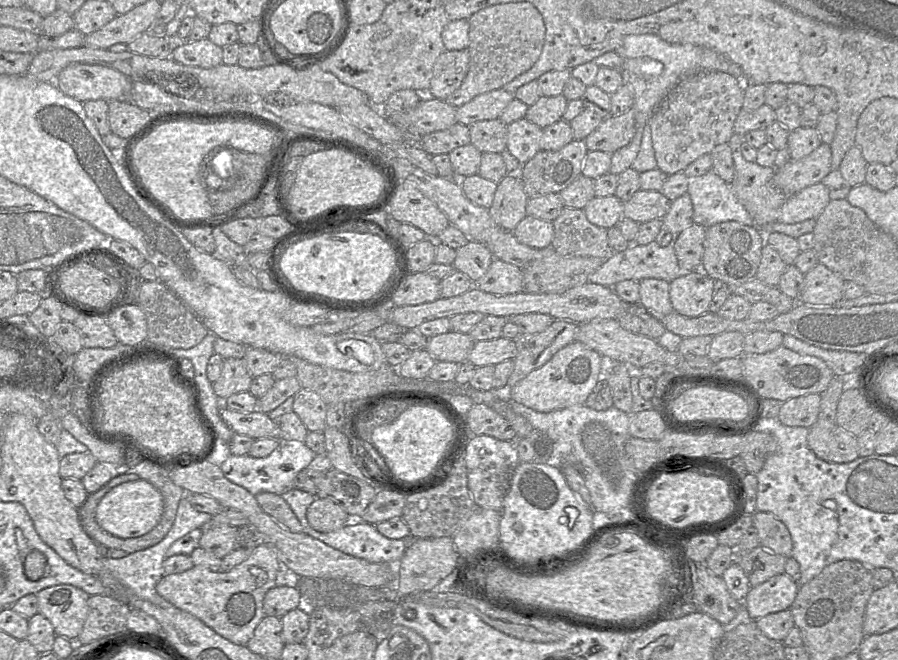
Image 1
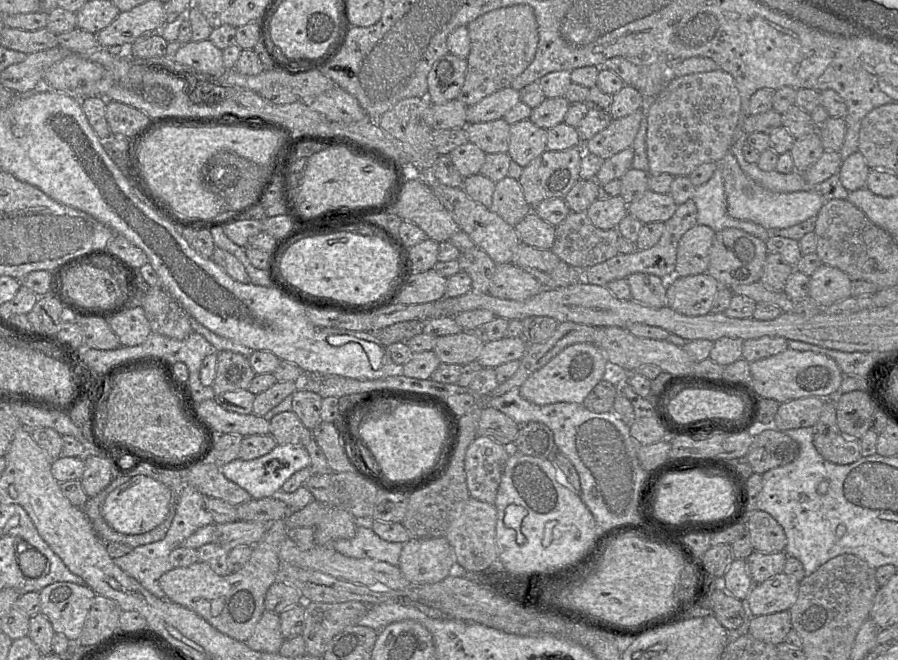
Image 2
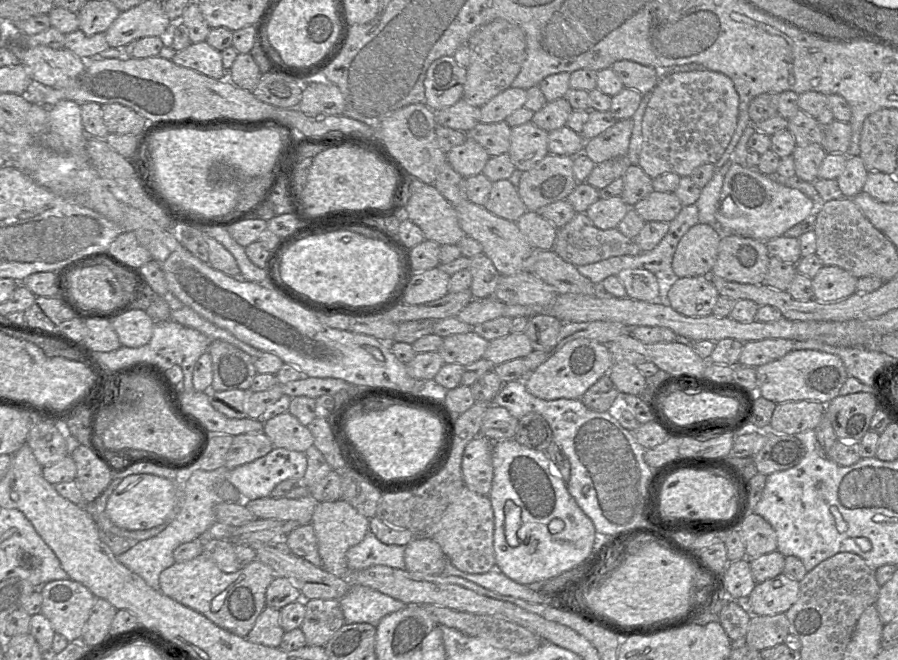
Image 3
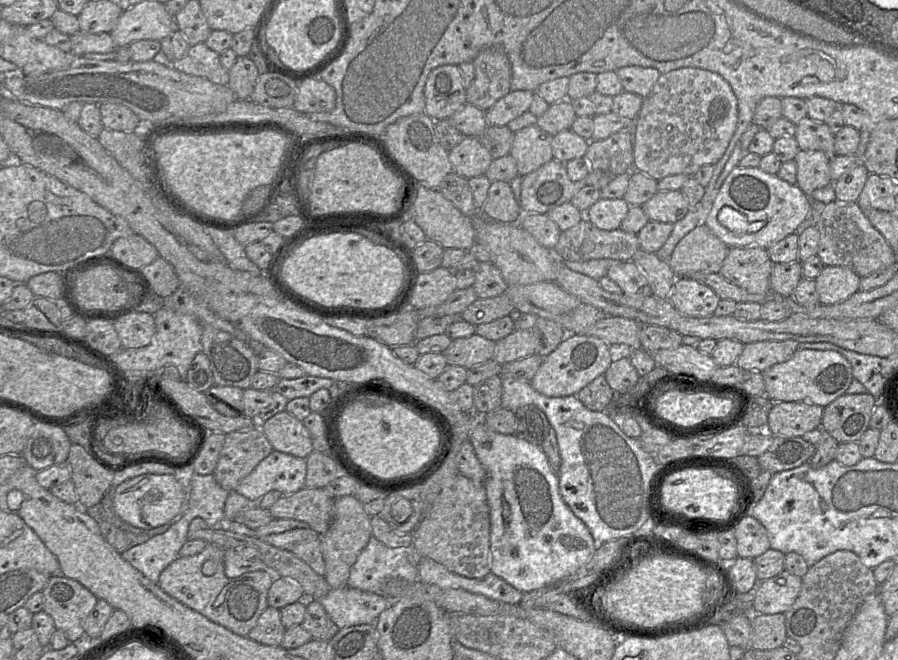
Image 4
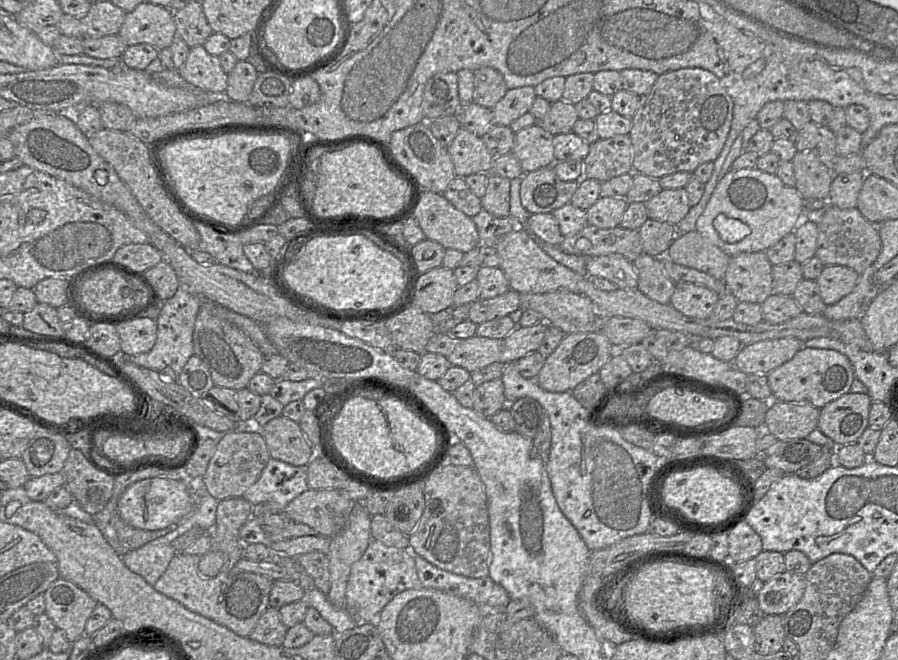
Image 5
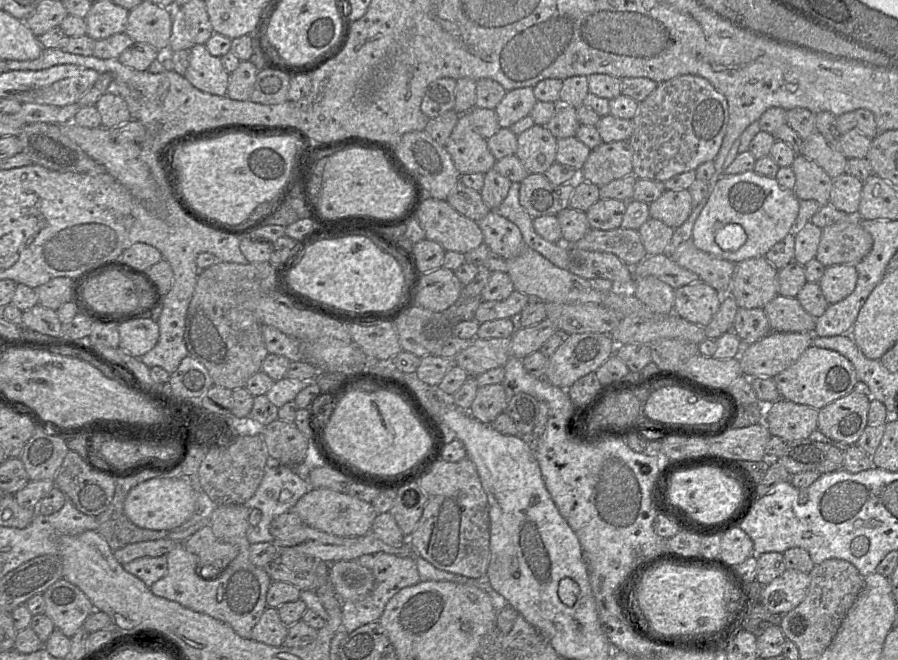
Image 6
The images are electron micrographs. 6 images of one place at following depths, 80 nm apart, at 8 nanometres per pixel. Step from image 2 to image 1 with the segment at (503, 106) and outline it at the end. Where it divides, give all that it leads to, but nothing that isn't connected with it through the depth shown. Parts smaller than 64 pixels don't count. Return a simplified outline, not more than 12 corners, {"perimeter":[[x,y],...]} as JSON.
{"perimeter":[[504,89],[478,95],[456,109],[470,126],[500,119],[514,98]]}

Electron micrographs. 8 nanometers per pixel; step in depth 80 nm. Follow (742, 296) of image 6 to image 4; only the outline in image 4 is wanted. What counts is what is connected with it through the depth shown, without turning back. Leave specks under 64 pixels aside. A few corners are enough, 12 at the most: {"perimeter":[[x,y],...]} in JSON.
{"perimeter":[[731,247],[719,274],[772,296],[767,249]]}

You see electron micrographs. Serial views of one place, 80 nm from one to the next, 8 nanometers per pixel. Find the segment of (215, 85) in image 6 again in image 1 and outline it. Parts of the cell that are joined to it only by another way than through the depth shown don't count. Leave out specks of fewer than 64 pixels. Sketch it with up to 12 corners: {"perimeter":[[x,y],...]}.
{"perimeter":[[208,38],[171,52],[184,65],[212,68],[222,63],[222,47]]}

